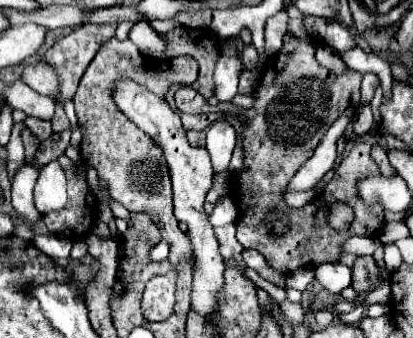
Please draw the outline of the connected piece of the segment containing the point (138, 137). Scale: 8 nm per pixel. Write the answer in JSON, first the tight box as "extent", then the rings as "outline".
{"extent":[73,37,199,265],"outline":[[[111,37],[95,55],[91,65],[81,77],[77,93],[73,97],[75,113],[79,119],[79,129],[83,133],[81,139],[81,159],[93,165],[109,183],[109,193],[115,201],[119,201],[127,211],[133,213],[147,213],[159,227],[161,237],[171,243],[169,261],[175,265],[183,257],[193,261],[193,251],[189,237],[179,229],[177,219],[173,215],[173,193],[171,193],[171,179],[163,159],[161,149],[147,137],[135,123],[131,123],[113,103],[111,99],[111,83],[121,77],[129,77],[141,85],[147,85],[159,97],[165,97],[171,85],[191,85],[197,79],[199,65],[193,57],[183,55],[167,61],[157,59],[143,59],[137,47],[127,41],[117,41]]]}

